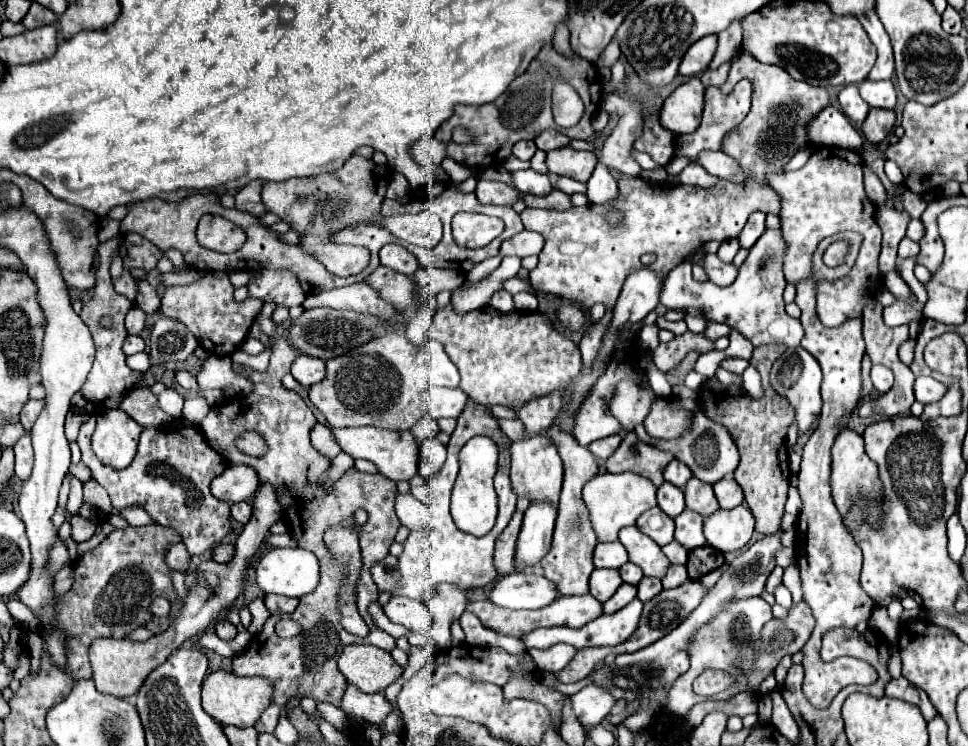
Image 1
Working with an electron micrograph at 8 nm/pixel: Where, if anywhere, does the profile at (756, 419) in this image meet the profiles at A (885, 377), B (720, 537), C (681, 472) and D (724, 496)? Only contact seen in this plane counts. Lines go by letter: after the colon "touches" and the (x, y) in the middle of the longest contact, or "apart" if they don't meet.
A: apart
B: touches (753, 517)
C: apart
D: touches (740, 486)

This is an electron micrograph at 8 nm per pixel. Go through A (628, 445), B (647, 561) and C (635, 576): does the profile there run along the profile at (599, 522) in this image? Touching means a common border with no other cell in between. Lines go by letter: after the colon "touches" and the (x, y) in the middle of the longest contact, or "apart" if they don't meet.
A: touches (631, 471)
B: touches (624, 527)
C: apart

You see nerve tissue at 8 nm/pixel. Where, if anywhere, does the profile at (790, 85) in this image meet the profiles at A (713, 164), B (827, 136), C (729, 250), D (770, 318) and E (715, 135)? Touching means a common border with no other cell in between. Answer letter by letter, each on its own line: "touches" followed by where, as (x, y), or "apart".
A: touches (738, 166)
B: touches (812, 121)
C: touches (729, 238)
D: touches (675, 266)
E: touches (747, 112)

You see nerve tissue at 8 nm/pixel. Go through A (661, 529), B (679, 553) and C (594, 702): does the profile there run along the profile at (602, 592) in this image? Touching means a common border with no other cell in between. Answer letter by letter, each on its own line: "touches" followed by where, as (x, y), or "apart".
A: apart
B: apart
C: apart

